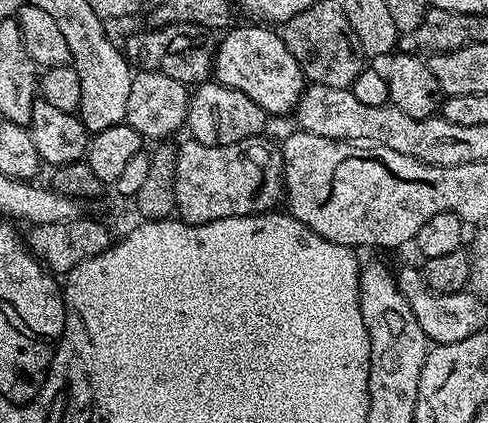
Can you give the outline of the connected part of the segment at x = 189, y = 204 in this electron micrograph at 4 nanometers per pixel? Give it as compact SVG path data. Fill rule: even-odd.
M187 138L183 147L177 148L176 177L176 211L184 223L211 223L224 217L270 213L284 199L284 168L279 156L274 155L262 144L261 138L245 139L232 145L204 145L195 139Z

